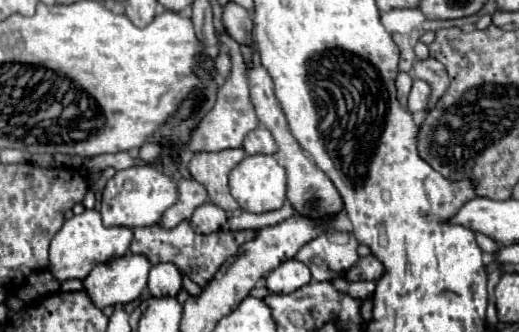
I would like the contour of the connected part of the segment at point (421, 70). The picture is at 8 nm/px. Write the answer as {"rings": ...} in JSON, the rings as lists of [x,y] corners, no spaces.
{"rings":[[[428,57],[424,61],[416,61],[414,69],[412,69],[412,75],[416,79],[422,79],[426,83],[430,83],[432,87],[432,97],[430,97],[430,109],[436,105],[436,101],[444,95],[444,91],[448,89],[448,73],[446,73],[446,67],[436,61],[434,57]]]}

